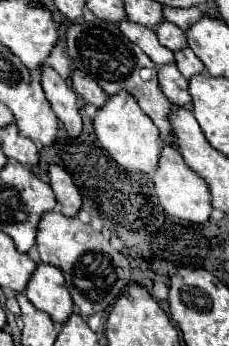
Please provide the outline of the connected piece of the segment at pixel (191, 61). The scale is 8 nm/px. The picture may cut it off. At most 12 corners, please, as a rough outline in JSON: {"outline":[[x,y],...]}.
{"outline":[[190,48],[174,52],[176,66],[188,80],[202,74],[204,64]]}

